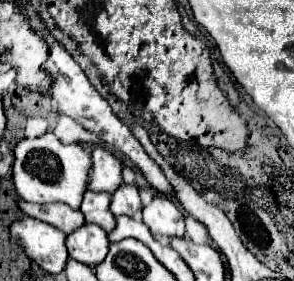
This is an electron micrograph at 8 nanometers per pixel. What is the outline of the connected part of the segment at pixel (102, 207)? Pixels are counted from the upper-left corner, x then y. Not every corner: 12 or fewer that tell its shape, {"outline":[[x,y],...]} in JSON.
{"outline":[[83,194],[81,212],[85,222],[101,226],[115,228],[109,212],[111,194]]}

